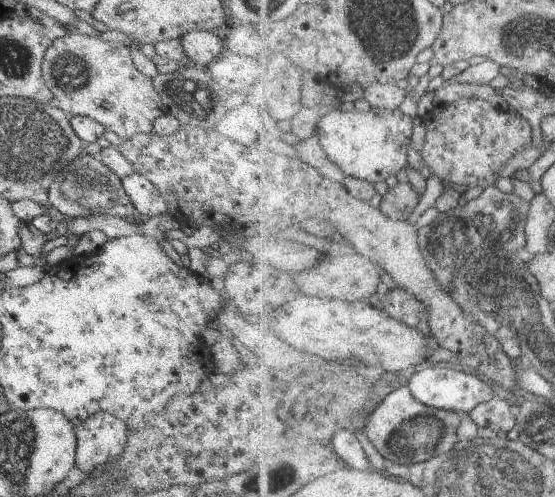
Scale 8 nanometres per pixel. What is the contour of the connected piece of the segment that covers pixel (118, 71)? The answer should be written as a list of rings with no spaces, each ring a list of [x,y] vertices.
[[[83,34],[64,35],[55,38],[44,51],[41,62],[41,77],[45,87],[53,96],[52,101],[67,116],[80,115],[90,117],[103,126],[103,130],[114,132],[122,141],[134,134],[152,132],[152,122],[166,112],[160,97],[152,87],[151,78],[134,68],[128,46],[118,42],[106,42],[100,38],[88,38]]]

